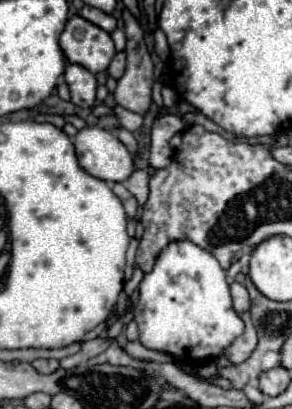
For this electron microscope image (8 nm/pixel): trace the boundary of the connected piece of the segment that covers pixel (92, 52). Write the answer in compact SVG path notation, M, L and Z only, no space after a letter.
M80 16L68 20L60 36L60 46L68 62L80 64L92 74L104 72L116 54L110 34Z

